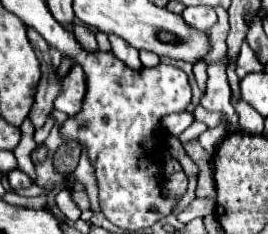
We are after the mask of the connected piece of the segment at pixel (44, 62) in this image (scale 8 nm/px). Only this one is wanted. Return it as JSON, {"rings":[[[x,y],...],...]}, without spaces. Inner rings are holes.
{"rings":[[[26,27],[28,29],[28,39],[34,47],[34,53],[38,55],[38,61],[40,61],[40,67],[42,70],[42,77],[37,87],[34,104],[29,113],[29,118],[35,130],[42,128],[47,119],[47,115],[53,109],[54,99],[60,93],[60,81],[61,78],[57,78],[52,74],[52,65],[50,65],[50,55],[48,55],[48,43],[32,29],[32,27]]]}

